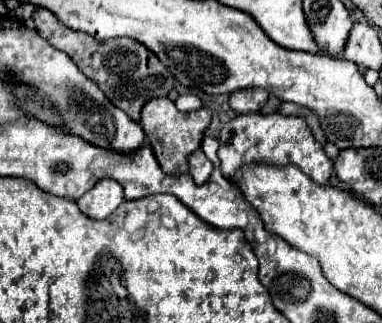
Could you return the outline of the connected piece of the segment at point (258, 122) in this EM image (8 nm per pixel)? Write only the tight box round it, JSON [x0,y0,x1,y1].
[218,113,332,185]

